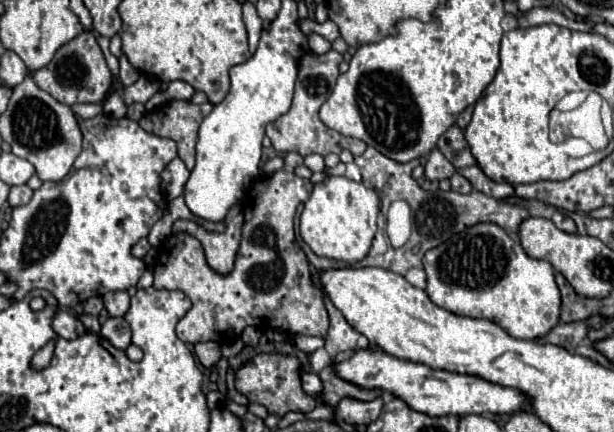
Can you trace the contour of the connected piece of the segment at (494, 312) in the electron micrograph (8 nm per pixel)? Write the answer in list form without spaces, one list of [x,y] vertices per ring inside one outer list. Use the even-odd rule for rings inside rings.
[[[479,223],[451,237],[423,257],[427,273],[427,295],[451,313],[489,319],[517,339],[545,337],[561,313],[561,293],[549,261],[531,259],[499,225]]]

